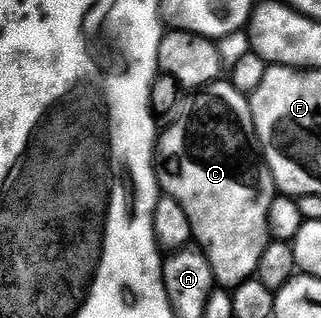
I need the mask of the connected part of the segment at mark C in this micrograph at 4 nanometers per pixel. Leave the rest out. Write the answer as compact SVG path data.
M230 82L208 84L194 93L195 101L184 116L176 115L167 129L162 129L157 140L157 171L159 187L185 209L194 243L209 258L216 285L233 290L241 282L258 273L261 254L269 243L269 206L277 195L275 179L267 168L267 161L255 136L255 123L250 99L238 92Z

